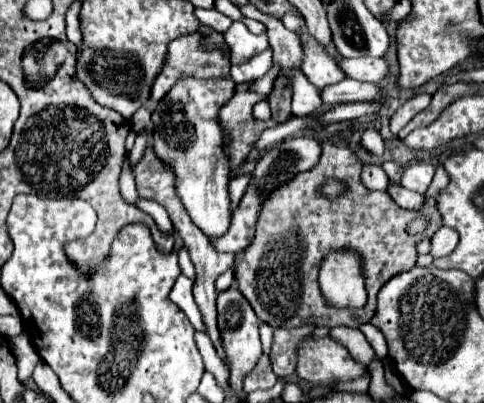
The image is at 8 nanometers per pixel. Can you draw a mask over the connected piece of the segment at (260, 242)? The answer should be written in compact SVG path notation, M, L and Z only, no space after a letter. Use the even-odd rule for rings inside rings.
M327 140L321 148L321 160L315 168L297 174L287 186L281 186L267 198L257 222L257 236L235 262L237 288L253 306L257 318L273 328L297 328L303 324L359 328L369 322L377 308L379 288L395 274L411 270L417 260L415 244L429 238L441 226L441 216L433 204L439 190L449 184L449 174L443 166L437 166L435 178L425 194L425 208L419 212L419 218L427 218L429 222L427 230L411 236L407 234L407 226L417 218L417 214L399 208L387 192L369 192L361 184L361 164L355 154L347 150L343 140ZM329 178L345 184L345 194L335 200L321 194L321 188ZM329 250L353 250L363 258L369 300L361 310L333 310L321 304L317 274L321 258L325 258Z

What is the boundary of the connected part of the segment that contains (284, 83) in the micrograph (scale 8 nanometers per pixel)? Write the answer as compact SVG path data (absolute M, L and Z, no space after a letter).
M277 74L273 90L265 98L271 106L271 120L275 120L277 124L283 124L291 118L291 96L293 96L293 86L289 86L289 76Z

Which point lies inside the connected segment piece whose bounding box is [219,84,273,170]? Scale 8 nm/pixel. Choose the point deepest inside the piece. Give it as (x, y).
(236, 116)

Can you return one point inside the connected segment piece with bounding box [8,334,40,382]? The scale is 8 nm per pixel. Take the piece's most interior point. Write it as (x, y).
(26, 356)

